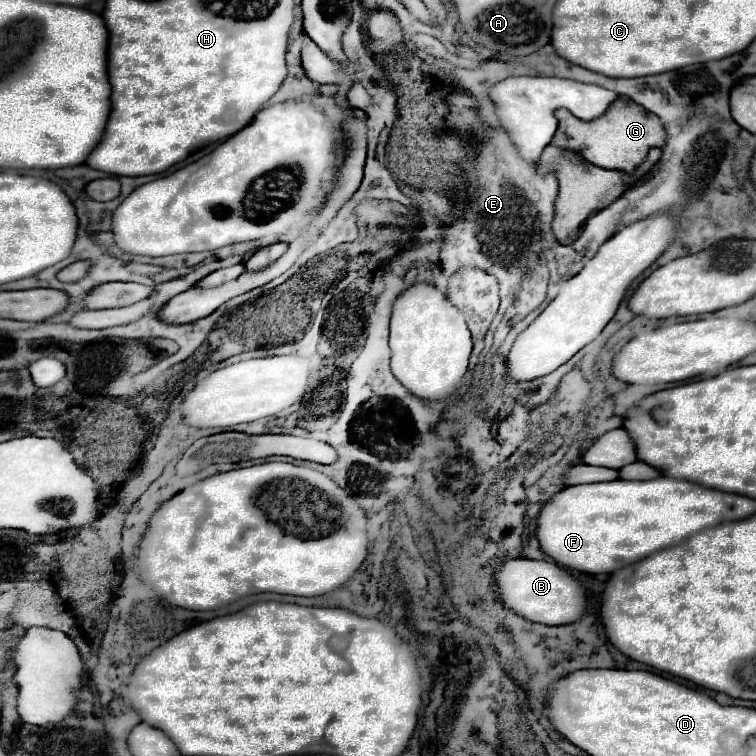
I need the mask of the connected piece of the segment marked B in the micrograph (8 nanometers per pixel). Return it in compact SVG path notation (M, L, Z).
M527 558L505 560L501 566L497 566L495 584L499 588L503 604L531 622L547 626L563 626L581 620L587 612L587 592L583 582L555 562L527 560Z

